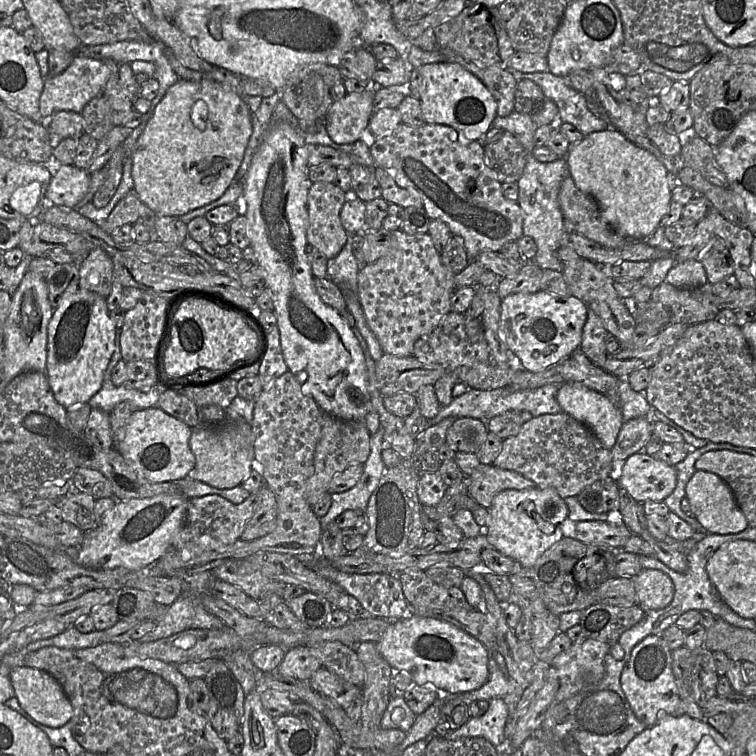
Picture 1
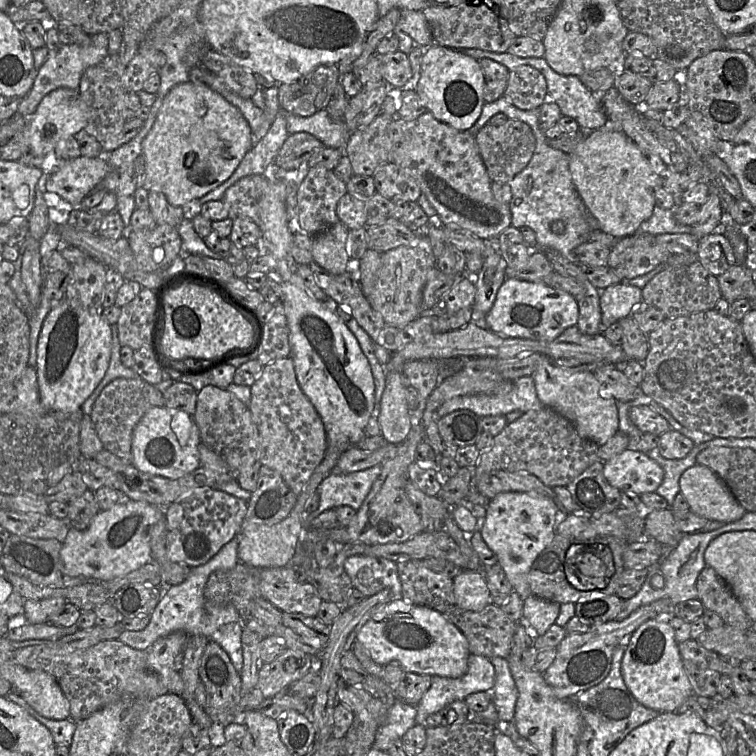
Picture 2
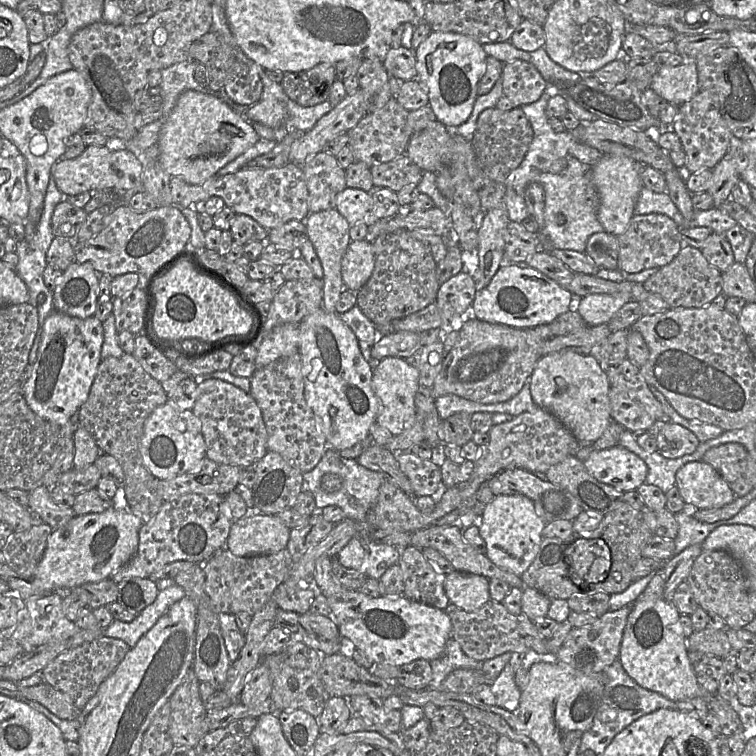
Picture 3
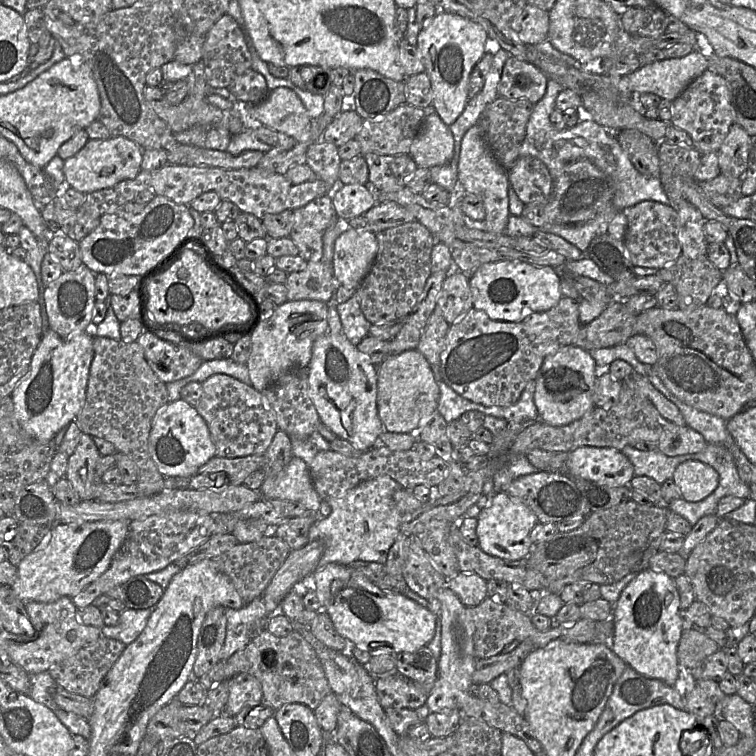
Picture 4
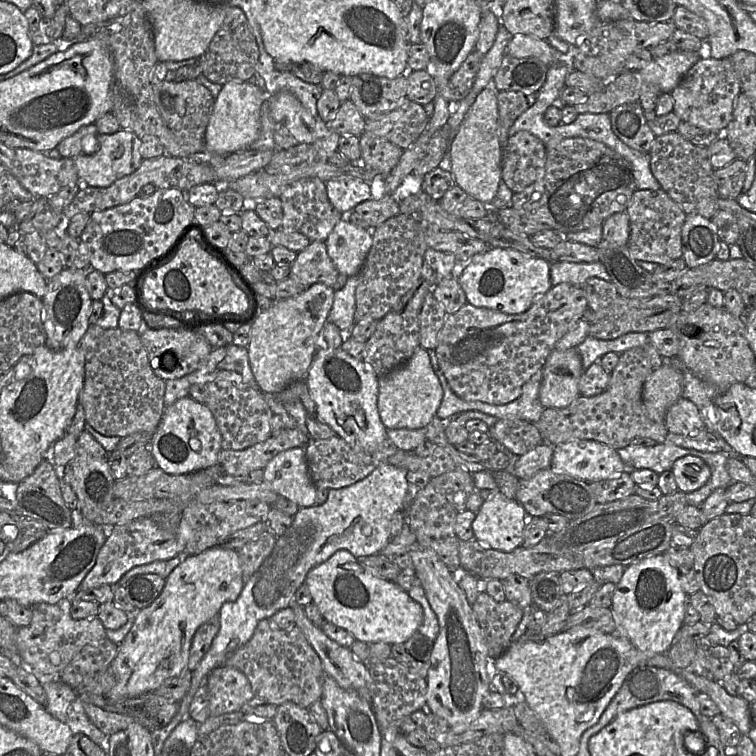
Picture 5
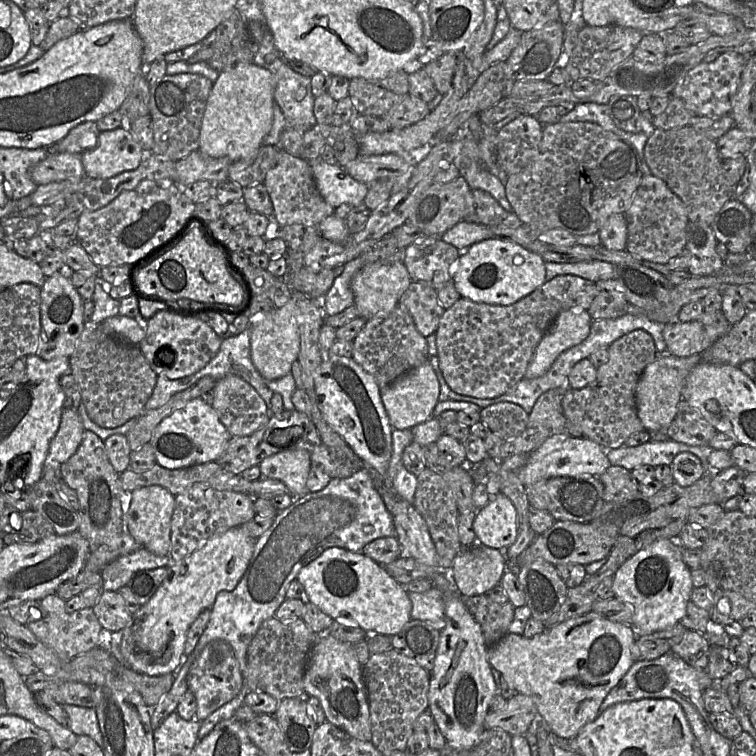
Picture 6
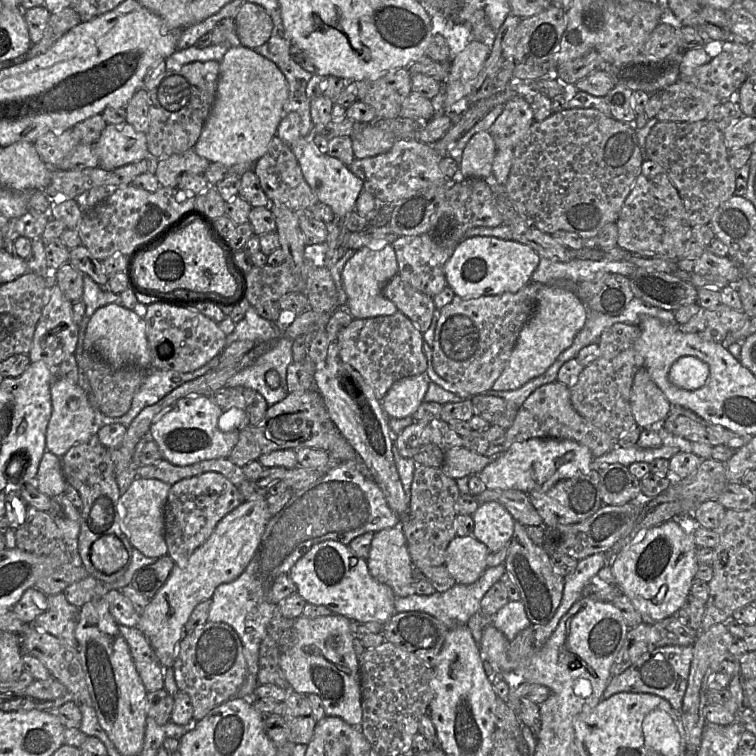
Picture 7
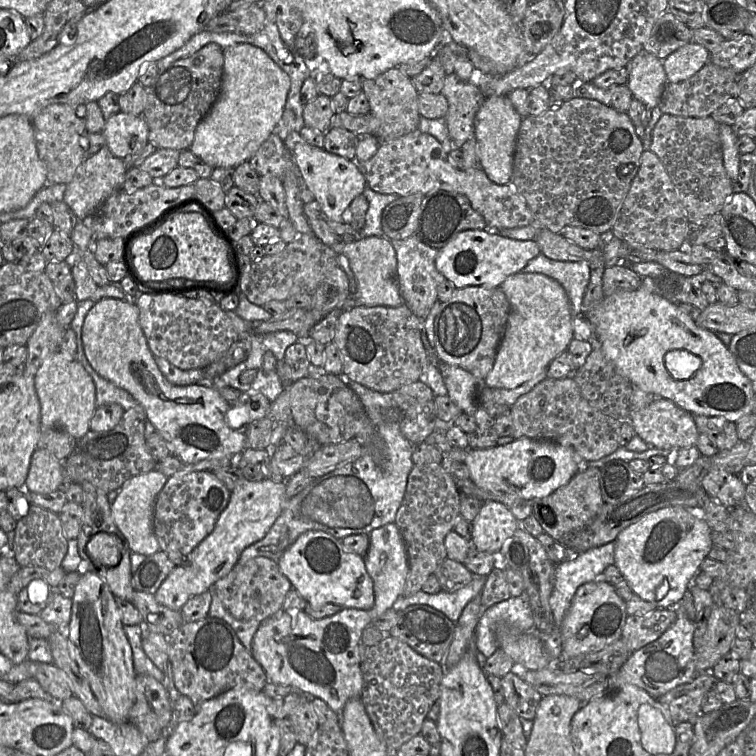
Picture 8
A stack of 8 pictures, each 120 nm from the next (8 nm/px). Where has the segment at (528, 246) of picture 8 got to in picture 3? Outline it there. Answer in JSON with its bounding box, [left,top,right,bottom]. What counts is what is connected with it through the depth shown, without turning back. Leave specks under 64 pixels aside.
[472,265,576,329]

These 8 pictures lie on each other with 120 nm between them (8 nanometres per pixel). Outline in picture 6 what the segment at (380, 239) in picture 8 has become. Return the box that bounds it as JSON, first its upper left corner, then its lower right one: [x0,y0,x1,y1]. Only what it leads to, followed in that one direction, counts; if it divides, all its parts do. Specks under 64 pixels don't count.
[351,262,412,320]

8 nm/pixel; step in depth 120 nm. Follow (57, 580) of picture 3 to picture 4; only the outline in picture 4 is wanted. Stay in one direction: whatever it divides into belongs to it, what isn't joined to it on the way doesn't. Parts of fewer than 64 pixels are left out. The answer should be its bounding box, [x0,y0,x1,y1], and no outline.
[12,520,130,603]

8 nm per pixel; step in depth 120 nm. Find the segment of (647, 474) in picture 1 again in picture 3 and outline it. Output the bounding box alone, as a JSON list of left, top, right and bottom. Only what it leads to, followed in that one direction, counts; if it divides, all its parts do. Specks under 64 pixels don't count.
[583,445,646,493]

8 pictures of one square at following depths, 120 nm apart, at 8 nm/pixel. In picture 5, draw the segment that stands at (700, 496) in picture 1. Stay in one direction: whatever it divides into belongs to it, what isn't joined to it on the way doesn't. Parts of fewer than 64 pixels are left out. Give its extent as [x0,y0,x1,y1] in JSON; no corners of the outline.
[672,455,711,493]

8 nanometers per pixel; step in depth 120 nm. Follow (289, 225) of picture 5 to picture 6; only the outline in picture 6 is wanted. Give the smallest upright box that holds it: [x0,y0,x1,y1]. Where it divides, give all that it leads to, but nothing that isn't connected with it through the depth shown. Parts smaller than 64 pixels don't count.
[263,150,335,227]

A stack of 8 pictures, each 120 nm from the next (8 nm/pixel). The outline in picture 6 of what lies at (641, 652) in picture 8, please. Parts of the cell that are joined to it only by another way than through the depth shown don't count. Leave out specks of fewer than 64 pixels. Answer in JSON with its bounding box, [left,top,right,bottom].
[599,652,710,742]

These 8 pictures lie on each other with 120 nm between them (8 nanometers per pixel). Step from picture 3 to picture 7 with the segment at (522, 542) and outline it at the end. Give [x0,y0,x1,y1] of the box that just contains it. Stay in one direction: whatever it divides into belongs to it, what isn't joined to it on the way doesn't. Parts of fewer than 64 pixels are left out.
[472,501,515,552]

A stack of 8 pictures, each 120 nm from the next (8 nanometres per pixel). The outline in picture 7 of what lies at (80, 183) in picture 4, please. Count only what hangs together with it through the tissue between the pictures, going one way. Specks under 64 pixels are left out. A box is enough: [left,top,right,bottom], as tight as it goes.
[93,122,148,170]

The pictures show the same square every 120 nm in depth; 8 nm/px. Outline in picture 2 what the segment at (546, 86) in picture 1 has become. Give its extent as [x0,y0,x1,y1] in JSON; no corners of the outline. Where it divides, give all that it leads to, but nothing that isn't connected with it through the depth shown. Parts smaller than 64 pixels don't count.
[454,49,608,133]

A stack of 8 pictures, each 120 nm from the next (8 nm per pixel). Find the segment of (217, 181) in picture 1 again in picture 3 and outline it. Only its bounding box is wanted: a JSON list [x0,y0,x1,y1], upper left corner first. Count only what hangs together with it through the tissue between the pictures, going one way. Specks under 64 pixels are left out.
[158,90,260,185]

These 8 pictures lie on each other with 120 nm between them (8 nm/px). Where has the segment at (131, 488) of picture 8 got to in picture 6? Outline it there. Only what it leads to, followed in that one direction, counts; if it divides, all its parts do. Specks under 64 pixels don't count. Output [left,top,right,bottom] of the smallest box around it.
[124,485,175,557]

